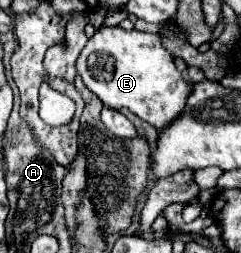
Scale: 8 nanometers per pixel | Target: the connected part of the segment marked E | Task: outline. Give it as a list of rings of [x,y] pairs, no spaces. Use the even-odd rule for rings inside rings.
[[[103,27],[95,31],[95,35],[81,51],[77,59],[77,73],[81,75],[87,89],[93,91],[105,105],[101,111],[101,121],[113,135],[121,139],[133,139],[137,137],[137,131],[125,115],[109,107],[127,107],[139,119],[161,131],[183,113],[185,101],[191,95],[191,85],[175,69],[173,57],[163,47],[159,33]]]

